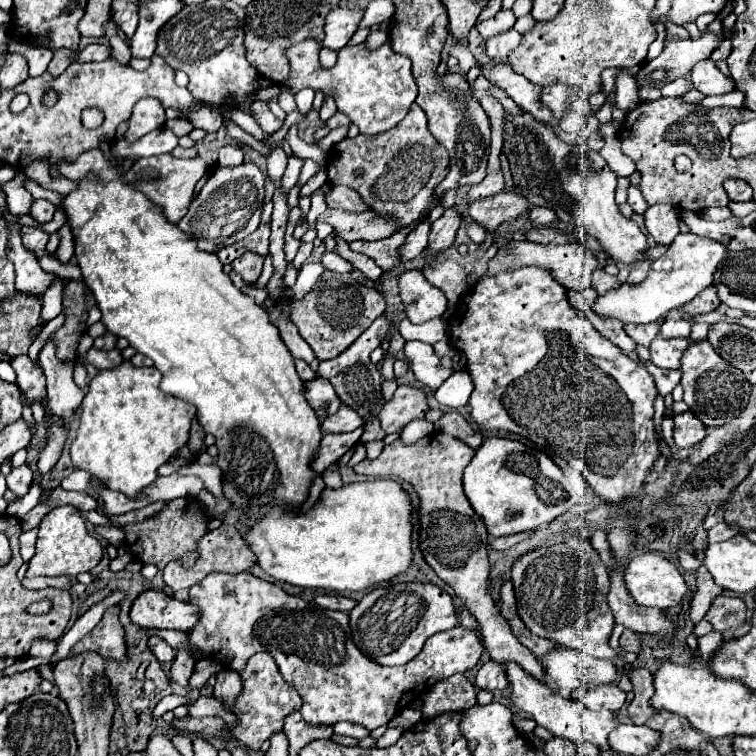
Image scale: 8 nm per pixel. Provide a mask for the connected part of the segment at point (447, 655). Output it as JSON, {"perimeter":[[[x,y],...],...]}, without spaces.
{"perimeter":[[[248,571],[240,575],[210,573],[206,579],[202,579],[198,585],[190,589],[190,603],[202,609],[200,623],[188,633],[190,647],[200,649],[202,655],[218,659],[234,671],[242,671],[246,661],[254,653],[268,651],[274,657],[286,683],[292,685],[300,693],[304,701],[302,715],[304,715],[304,721],[310,725],[336,725],[340,721],[350,721],[354,725],[366,727],[368,731],[380,725],[388,725],[388,721],[396,713],[400,713],[408,703],[412,703],[412,689],[414,689],[414,695],[420,695],[430,685],[454,673],[466,673],[474,669],[484,651],[480,643],[480,633],[476,629],[454,627],[446,633],[438,633],[438,637],[430,637],[430,641],[426,641],[426,645],[422,647],[422,653],[418,653],[414,661],[402,667],[380,667],[372,659],[364,657],[358,651],[358,647],[352,643],[346,613],[314,607],[302,601],[300,597],[288,595],[280,585],[262,581]]]}

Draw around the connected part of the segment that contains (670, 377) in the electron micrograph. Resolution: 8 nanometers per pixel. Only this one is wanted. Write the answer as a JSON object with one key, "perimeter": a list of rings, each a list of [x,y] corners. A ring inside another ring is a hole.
{"perimeter":[[[646,363],[646,367],[648,367],[650,375],[654,378],[658,393],[662,395],[662,397],[669,394],[670,391],[680,383],[682,377],[680,369],[661,369],[659,367],[654,367],[654,365],[650,365],[650,363]]]}

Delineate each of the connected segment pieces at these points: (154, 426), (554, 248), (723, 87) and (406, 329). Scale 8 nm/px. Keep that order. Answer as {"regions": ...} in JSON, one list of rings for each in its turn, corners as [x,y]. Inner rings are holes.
{"regions":[[[[124,361],[122,365],[114,369],[98,371],[98,375],[90,381],[88,393],[82,401],[80,427],[70,447],[74,467],[80,467],[96,475],[110,489],[122,491],[128,497],[136,497],[136,493],[142,491],[142,487],[150,485],[158,477],[156,469],[164,465],[182,445],[186,445],[188,433],[190,433],[190,421],[196,413],[196,407],[192,403],[186,403],[184,399],[162,393],[158,389],[160,379],[162,375],[158,373],[158,369],[134,367],[130,361]]],[[[510,241],[510,253],[506,255],[504,251],[498,251],[498,255],[488,263],[486,275],[494,275],[504,269],[516,269],[522,265],[540,265],[552,271],[552,275],[558,279],[560,285],[564,287],[574,287],[578,291],[590,287],[590,277],[592,271],[596,269],[596,255],[592,249],[588,249],[582,243],[568,243],[568,245],[538,245],[530,241]]],[[[712,59],[698,61],[690,71],[694,87],[704,95],[722,95],[734,89],[734,81],[728,79]]],[[[436,317],[424,322],[422,325],[412,324],[407,318],[399,323],[399,331],[406,341],[424,341],[434,345],[440,339],[448,337],[448,327],[446,323]]]]}

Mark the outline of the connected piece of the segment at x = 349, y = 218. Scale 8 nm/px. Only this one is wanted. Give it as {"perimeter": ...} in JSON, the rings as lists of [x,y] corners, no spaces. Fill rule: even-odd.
{"perimeter":[[[326,209],[318,221],[330,223],[334,231],[348,243],[362,239],[362,241],[378,241],[386,239],[394,233],[394,225],[398,225],[396,219],[378,217],[374,211],[364,213],[348,213],[342,209]]]}

